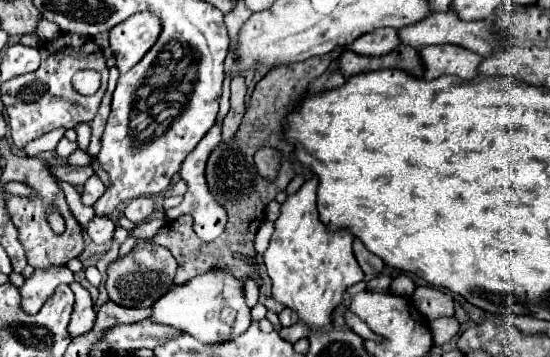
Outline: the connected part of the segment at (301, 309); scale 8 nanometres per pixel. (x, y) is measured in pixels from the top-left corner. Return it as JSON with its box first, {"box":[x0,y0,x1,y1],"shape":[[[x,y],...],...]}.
{"box":[264,178,364,330],"shape":[[[310,178],[294,196],[288,196],[280,208],[276,220],[276,230],[272,234],[270,246],[264,252],[264,264],[272,281],[271,295],[285,307],[298,314],[298,320],[304,322],[310,330],[332,330],[332,312],[344,300],[344,292],[364,280],[364,272],[356,264],[352,254],[352,234],[350,232],[330,232],[320,220],[316,210],[316,178]]]}

